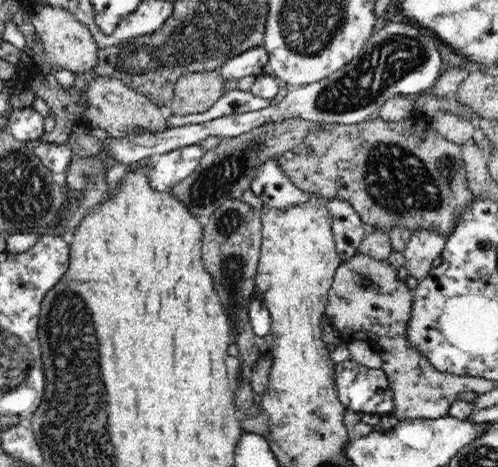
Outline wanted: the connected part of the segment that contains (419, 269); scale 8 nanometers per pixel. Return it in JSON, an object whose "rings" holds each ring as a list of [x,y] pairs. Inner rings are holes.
{"rings":[[[435,229],[412,232],[407,247],[402,252],[405,256],[403,266],[409,276],[415,277],[418,281],[429,276],[429,271],[433,270],[433,261],[443,253],[446,237]]]}

